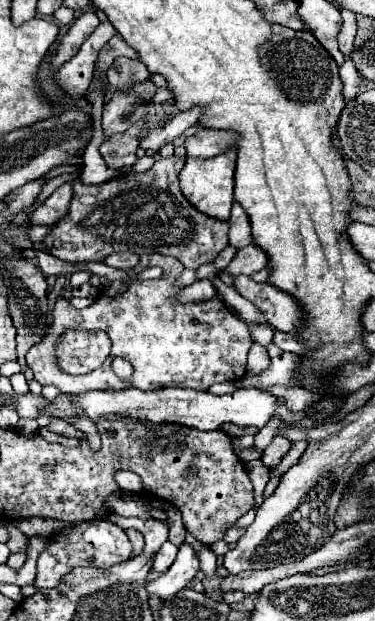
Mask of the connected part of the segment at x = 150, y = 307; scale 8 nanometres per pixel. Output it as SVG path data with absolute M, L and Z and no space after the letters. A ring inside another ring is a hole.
M148 255L148 267L152 265L162 265L164 275L160 279L152 281L116 281L112 287L100 291L90 307L84 309L74 309L68 301L58 299L54 307L54 323L48 333L48 337L40 343L34 345L26 353L26 363L34 371L34 379L40 385L54 385L62 393L82 393L90 389L124 389L124 387L138 387L144 391L150 389L160 389L160 387L188 387L196 391L208 391L210 385L214 383L224 383L224 381L238 381L246 373L246 355L252 347L252 337L244 321L238 319L230 309L220 299L210 299L204 303L192 303L192 305L182 305L172 301L174 295L178 295L178 289L174 287L174 281L182 273L184 265L176 261L174 257L164 257L164 255ZM68 329L102 329L104 333L110 335L112 339L112 353L108 355L108 361L100 365L96 371L88 375L68 375L56 365L56 341L60 335L64 335ZM116 357L124 357L130 361L134 367L132 379L120 379L112 371L112 361Z

